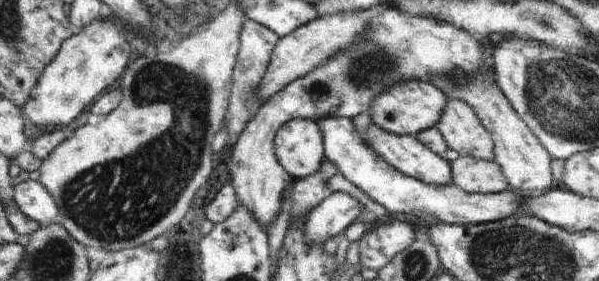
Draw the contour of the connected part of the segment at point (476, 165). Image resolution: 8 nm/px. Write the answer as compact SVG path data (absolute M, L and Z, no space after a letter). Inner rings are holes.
M459 156L450 162L452 183L470 194L498 194L510 189L507 178L494 161Z

